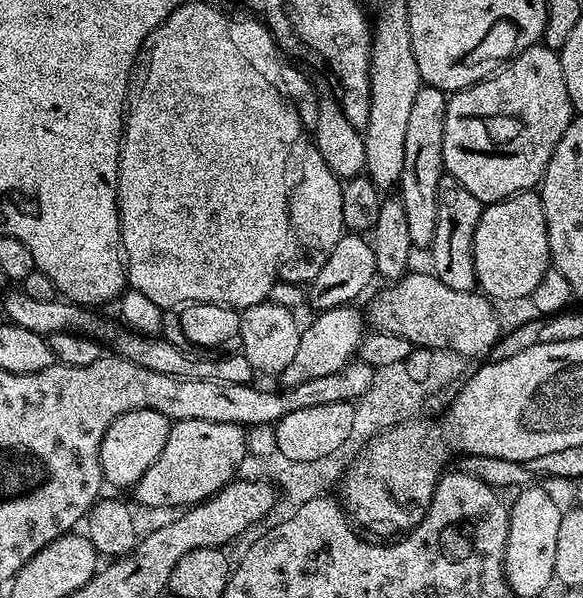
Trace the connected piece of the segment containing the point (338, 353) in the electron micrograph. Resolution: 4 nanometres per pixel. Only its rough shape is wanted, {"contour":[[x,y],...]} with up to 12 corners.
{"contour":[[355,306],[300,331],[282,387],[341,370],[365,339]]}

